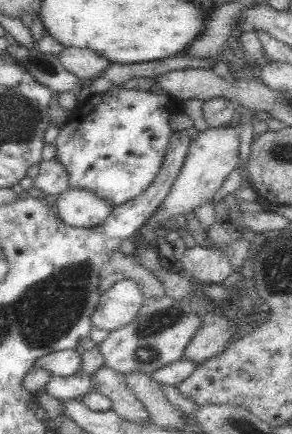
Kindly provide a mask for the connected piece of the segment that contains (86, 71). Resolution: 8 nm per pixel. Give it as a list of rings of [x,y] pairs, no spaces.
[[[64,48],[58,56],[63,68],[79,80],[92,79],[107,69],[109,61],[90,48]]]

